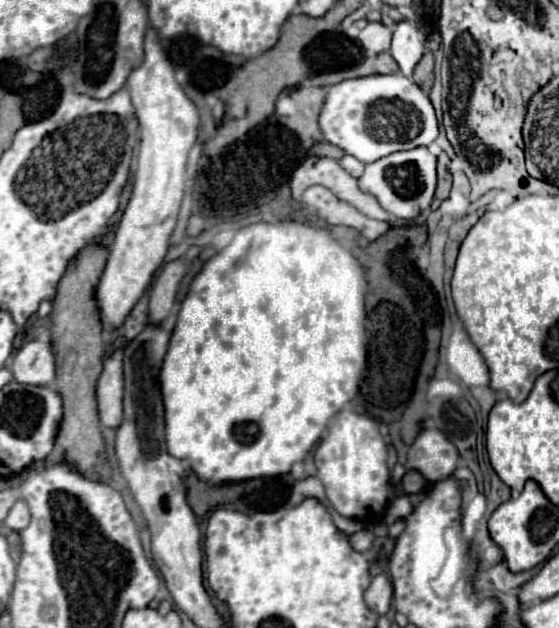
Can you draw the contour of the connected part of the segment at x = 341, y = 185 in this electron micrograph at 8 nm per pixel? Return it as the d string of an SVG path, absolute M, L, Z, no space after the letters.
M308 156L302 164L298 164L298 168L290 176L292 198L298 200L300 194L308 186L314 186L314 184L326 186L340 200L352 204L358 212L362 212L368 218L390 220L390 216L386 216L386 212L382 212L382 206L372 196L366 196L358 188L356 178L352 178L346 170L342 170L342 166L338 166L338 162L332 158Z

